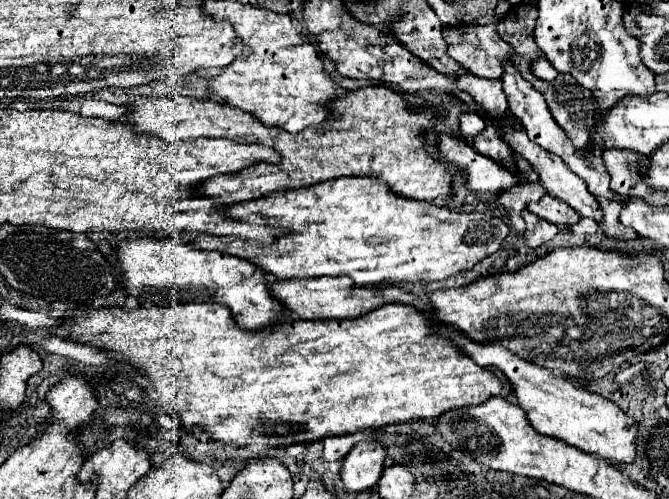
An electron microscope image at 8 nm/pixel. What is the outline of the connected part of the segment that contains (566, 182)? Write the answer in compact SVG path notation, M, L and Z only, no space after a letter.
M516 125L514 131L506 133L504 139L510 143L512 151L516 151L520 157L524 157L528 163L532 163L532 165L538 169L538 173L540 173L540 183L544 185L544 189L546 189L548 195L558 197L560 201L568 203L572 209L578 211L580 217L590 217L590 219L594 219L594 221L598 221L598 223L602 221L602 215L604 215L604 213L602 213L602 207L600 207L598 199L586 189L586 183L584 183L578 175L574 175L574 173L564 165L564 161L562 161L560 157L554 159L552 153L548 153L546 149L540 149L540 145L536 145L536 143L532 143L532 141L528 141L528 137L526 137L526 133L524 133L524 129L522 129L520 125Z

